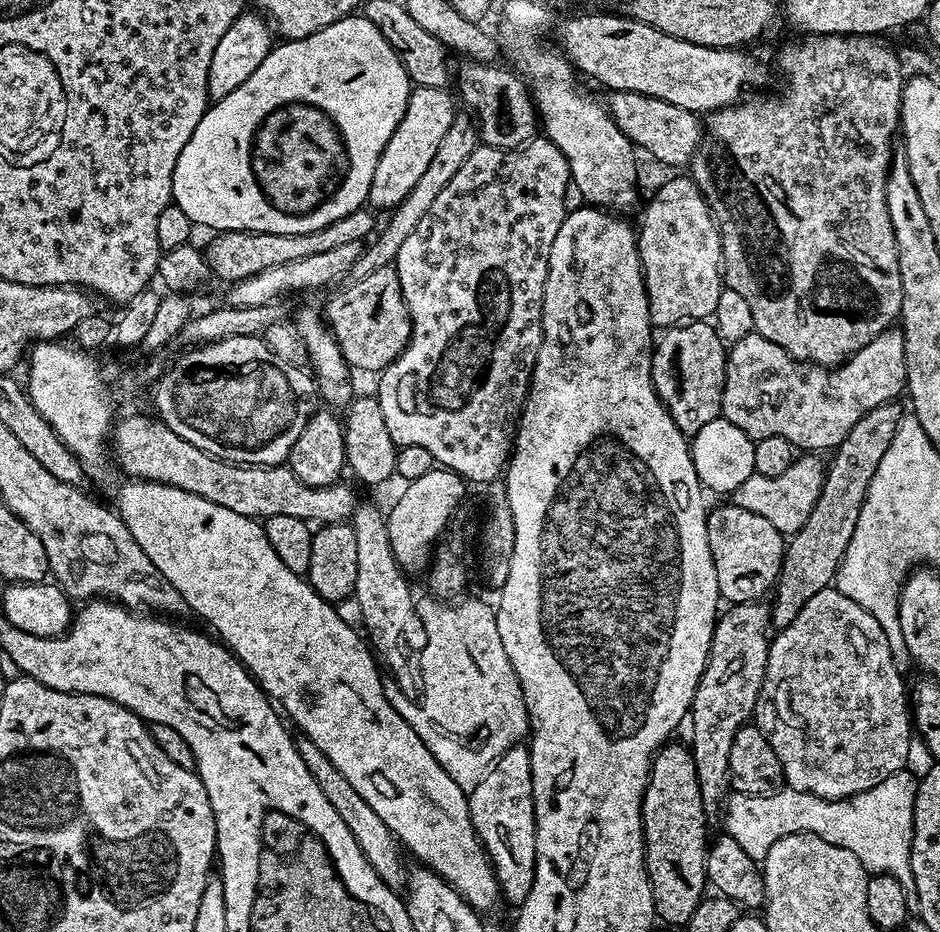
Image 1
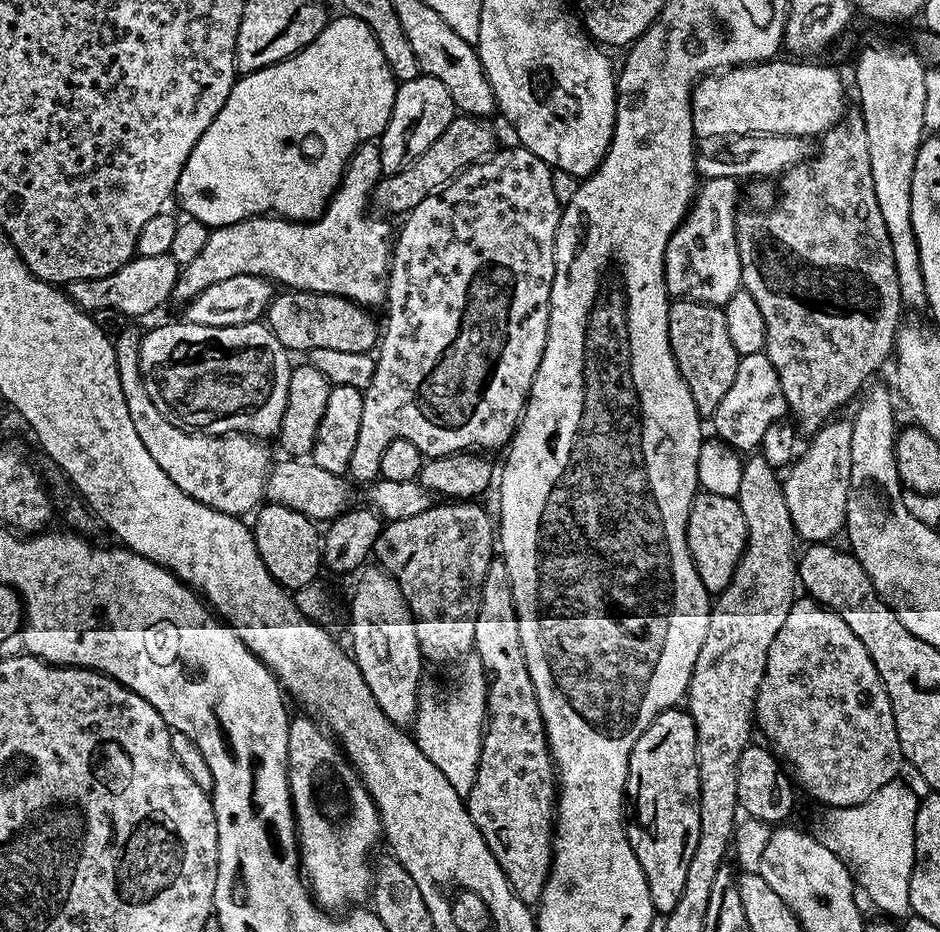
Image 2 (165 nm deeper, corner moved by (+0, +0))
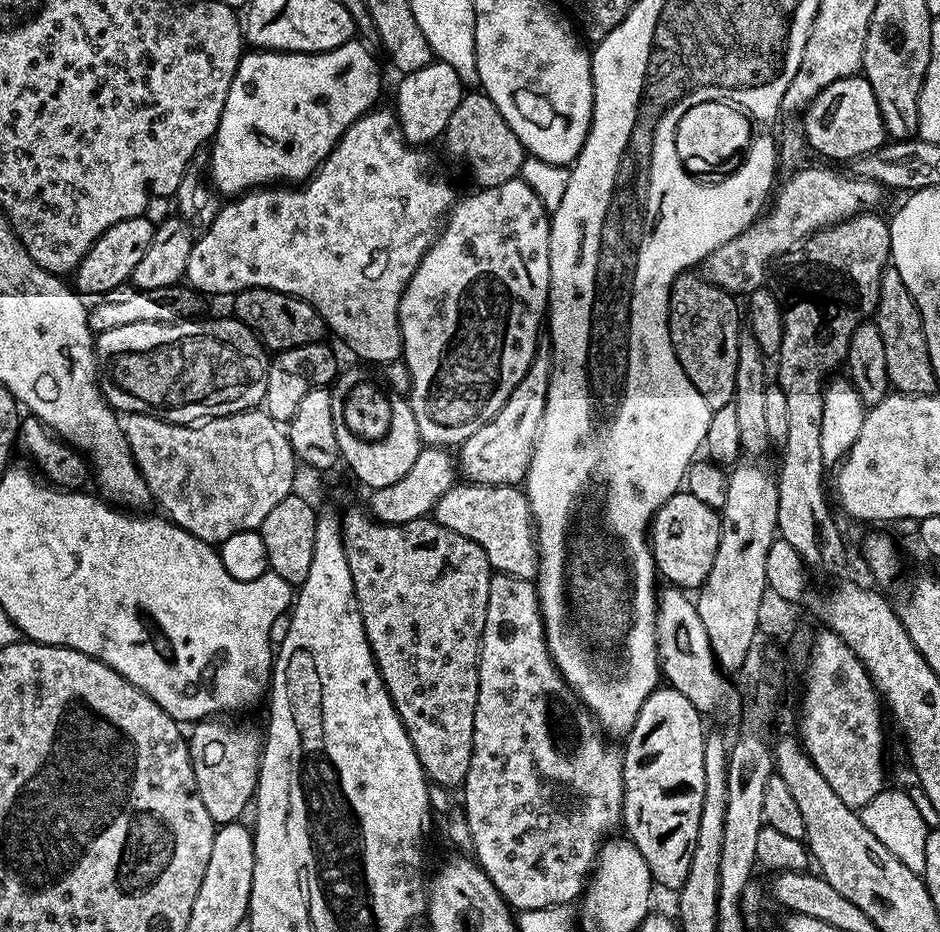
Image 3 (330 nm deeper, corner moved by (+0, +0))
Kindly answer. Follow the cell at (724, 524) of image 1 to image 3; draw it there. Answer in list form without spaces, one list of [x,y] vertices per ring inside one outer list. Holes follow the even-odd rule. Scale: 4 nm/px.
[[[687,490],[673,494],[652,518],[650,543],[657,573],[681,590],[696,590],[703,584],[714,564],[719,541],[720,512]]]

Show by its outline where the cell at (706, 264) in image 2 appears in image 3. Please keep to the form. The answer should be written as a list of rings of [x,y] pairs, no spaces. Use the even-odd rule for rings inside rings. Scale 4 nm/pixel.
[[[832,166],[824,167],[828,168],[801,167],[793,171],[789,175],[793,176],[775,189],[763,215],[746,231],[718,246],[718,250],[702,261],[703,275],[711,284],[733,294],[751,294],[765,283],[766,269],[776,257],[791,253],[822,228],[831,228],[844,220],[851,220],[853,216],[879,209],[876,207],[880,199],[886,196],[885,189],[880,185],[847,171],[835,172]]]

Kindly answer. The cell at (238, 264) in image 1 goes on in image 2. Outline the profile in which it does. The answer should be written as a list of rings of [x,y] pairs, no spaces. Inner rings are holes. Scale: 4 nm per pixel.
[[[455,116],[450,126],[446,126],[446,130],[442,130],[442,134],[438,134],[438,138],[430,142],[426,154],[410,162],[406,170],[381,175],[370,197],[371,207],[388,218],[403,217],[410,210],[414,210],[414,206],[418,206],[422,198],[430,198],[430,194],[446,187],[458,174],[462,174],[482,160],[487,160],[497,147],[496,136],[488,123],[487,119],[478,116]]]

